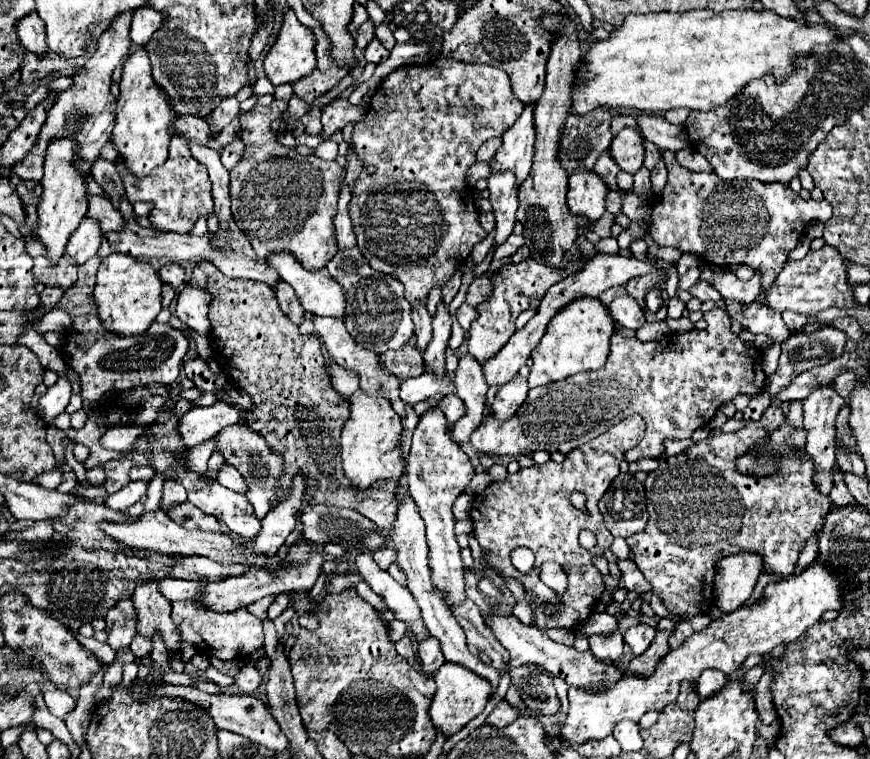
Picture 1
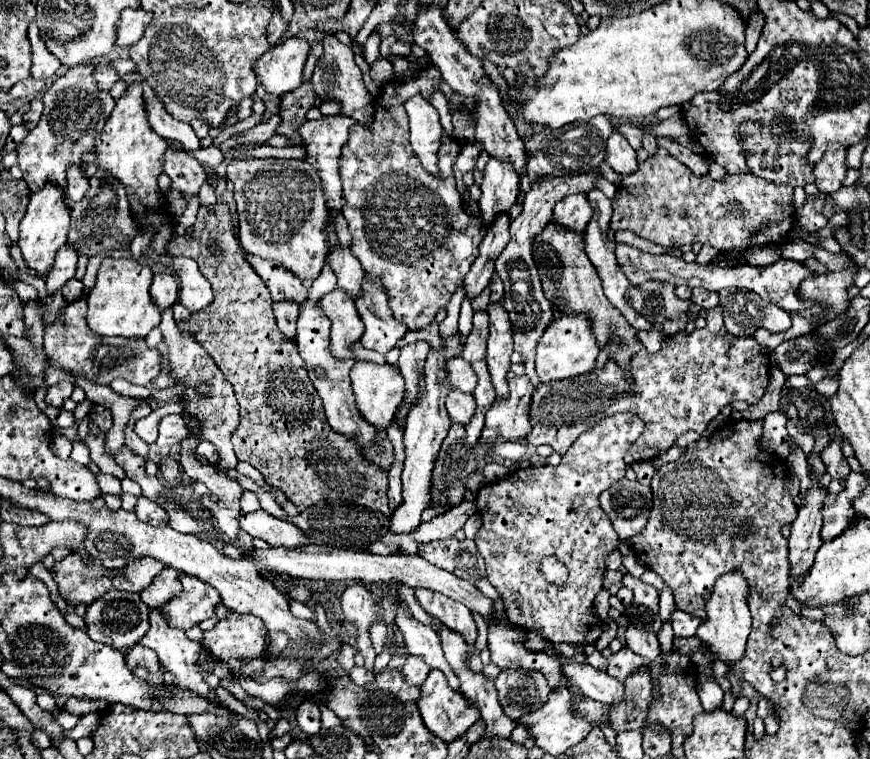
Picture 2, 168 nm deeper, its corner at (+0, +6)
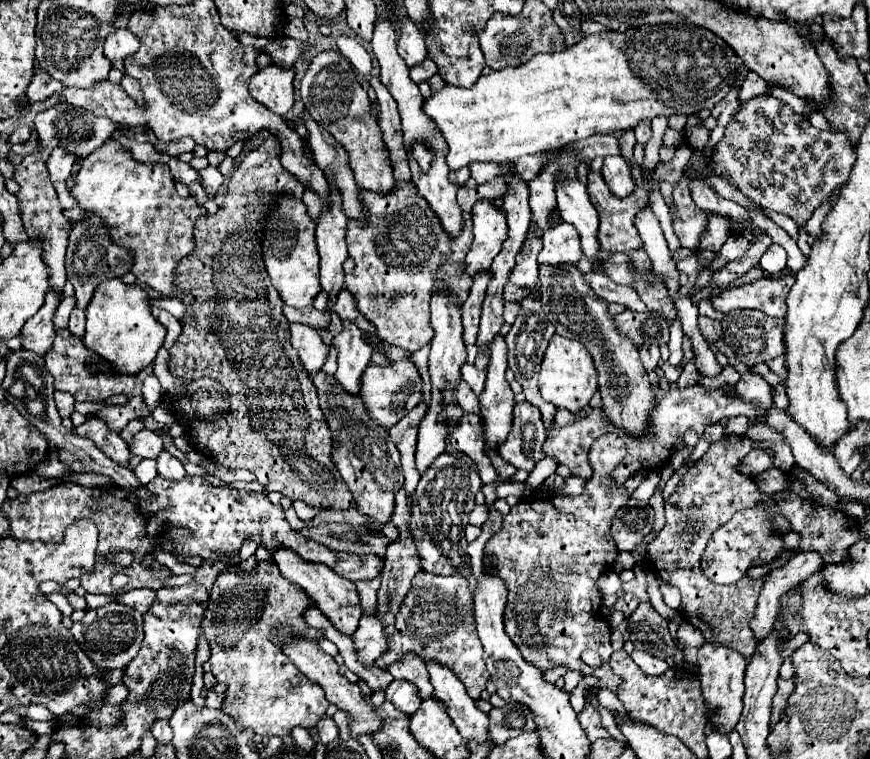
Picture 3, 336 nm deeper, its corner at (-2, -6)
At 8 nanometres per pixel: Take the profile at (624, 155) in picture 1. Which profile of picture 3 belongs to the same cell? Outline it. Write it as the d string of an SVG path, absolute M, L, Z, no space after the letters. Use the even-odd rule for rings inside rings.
M607 156L601 174L615 196L629 196L635 188L631 178L631 166L627 160L623 160L623 156Z

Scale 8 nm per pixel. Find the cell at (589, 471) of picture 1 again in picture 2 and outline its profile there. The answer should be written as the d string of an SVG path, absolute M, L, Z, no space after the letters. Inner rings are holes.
M613 414L603 418L591 430L581 434L569 452L563 456L559 466L529 466L513 470L505 480L497 480L495 484L485 484L477 492L477 510L481 514L483 526L475 536L475 544L479 554L485 560L487 580L495 590L501 594L505 604L507 618L525 628L541 634L545 640L557 644L597 644L603 622L593 614L593 600L601 590L601 578L605 574L605 558L617 548L619 536L613 530L607 514L601 510L599 496L601 492L609 490L613 482L619 482L625 476L627 464L623 462L625 452L629 446L641 436L643 430L641 418L633 414ZM543 556L557 556L559 562L567 568L569 576L567 582L551 584L541 574L541 558Z

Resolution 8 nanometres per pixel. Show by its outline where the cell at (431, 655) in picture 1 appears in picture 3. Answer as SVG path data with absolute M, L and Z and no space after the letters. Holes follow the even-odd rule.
M393 680L387 690L387 700L399 708L405 714L413 714L419 706L421 706L421 696L419 696L419 688L411 686L411 682L403 682L403 680Z

